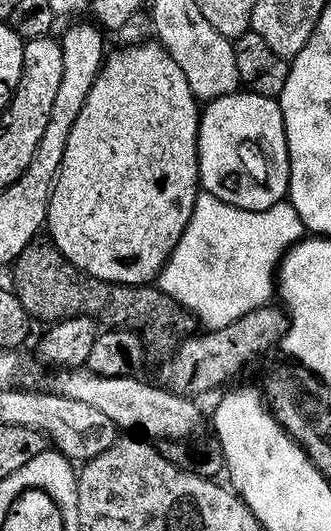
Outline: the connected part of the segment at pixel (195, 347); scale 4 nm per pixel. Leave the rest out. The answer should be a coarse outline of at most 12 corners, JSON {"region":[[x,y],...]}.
{"region":[[266,306],[192,336],[160,387],[198,398],[276,349],[290,321]]}

